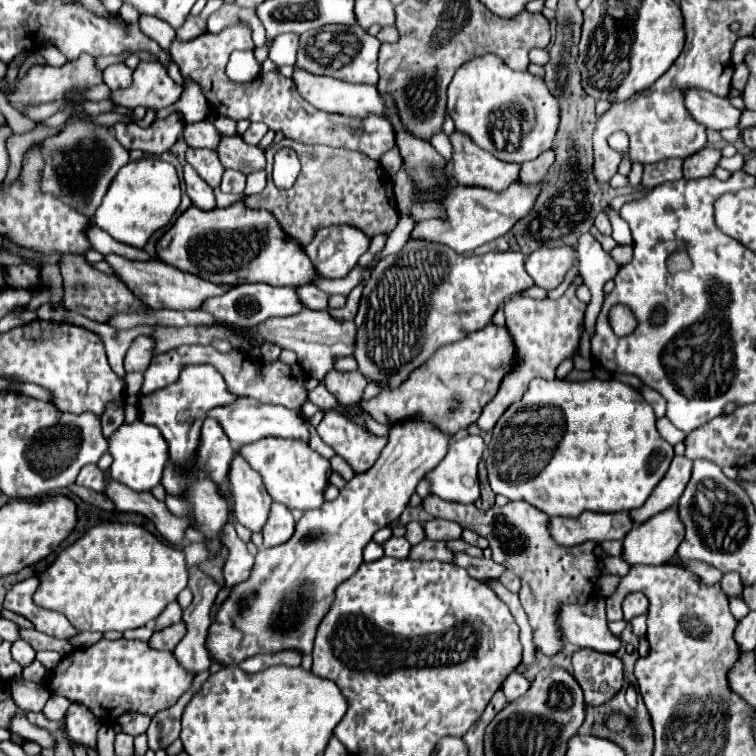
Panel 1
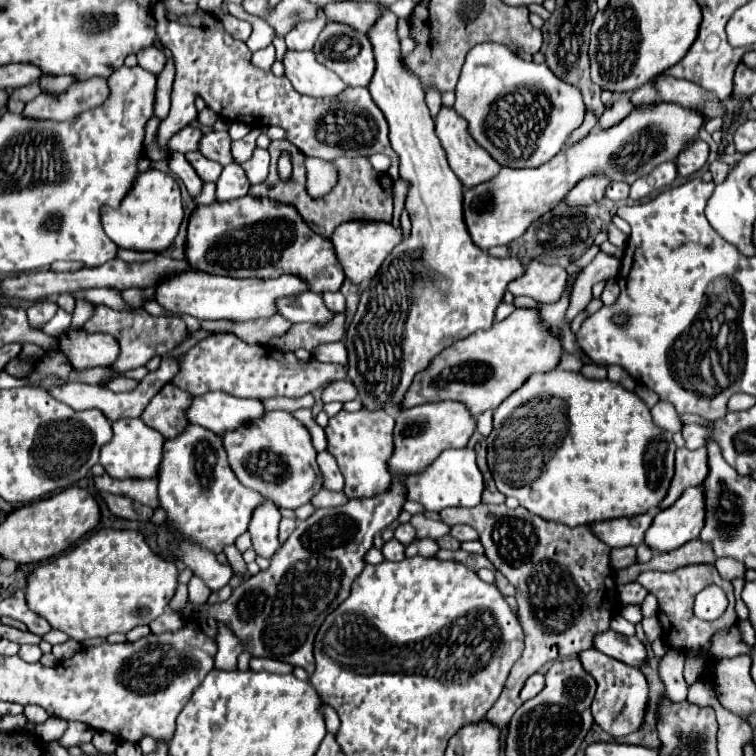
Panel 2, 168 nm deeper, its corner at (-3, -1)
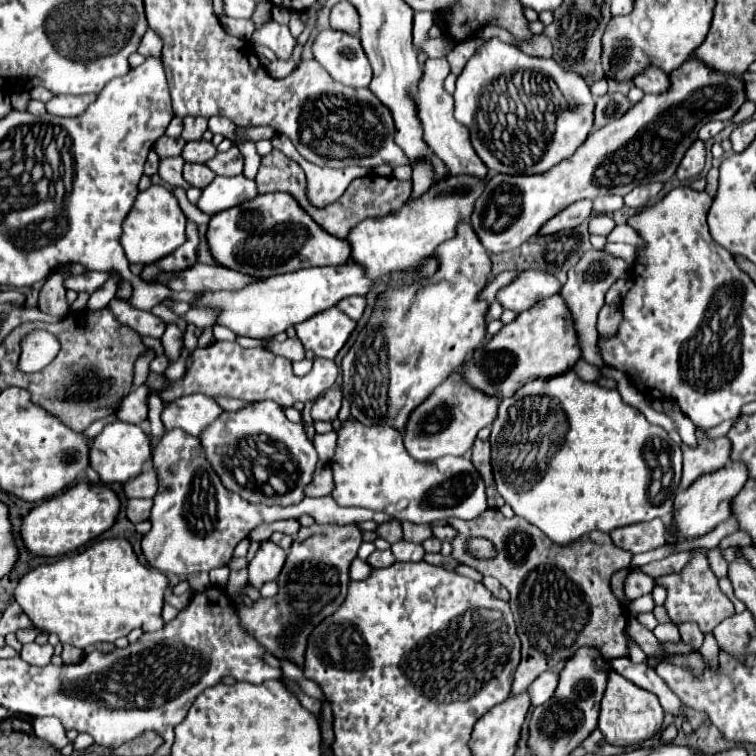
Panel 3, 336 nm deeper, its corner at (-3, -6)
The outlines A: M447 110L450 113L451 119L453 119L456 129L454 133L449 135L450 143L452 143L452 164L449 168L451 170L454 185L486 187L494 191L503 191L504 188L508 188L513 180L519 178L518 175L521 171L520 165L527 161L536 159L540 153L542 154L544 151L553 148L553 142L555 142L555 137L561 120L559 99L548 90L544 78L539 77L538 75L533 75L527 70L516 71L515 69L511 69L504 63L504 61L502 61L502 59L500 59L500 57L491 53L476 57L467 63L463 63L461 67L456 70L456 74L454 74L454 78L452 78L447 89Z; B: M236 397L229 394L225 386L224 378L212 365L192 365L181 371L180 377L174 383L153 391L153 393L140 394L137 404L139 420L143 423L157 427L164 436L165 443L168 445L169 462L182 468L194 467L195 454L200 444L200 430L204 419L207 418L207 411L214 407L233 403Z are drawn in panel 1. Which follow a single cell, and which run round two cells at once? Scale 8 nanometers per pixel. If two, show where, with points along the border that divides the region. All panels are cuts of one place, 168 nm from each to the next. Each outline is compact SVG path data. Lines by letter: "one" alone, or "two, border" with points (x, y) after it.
A: two, border (456, 130), (463, 131), (479, 146), (501, 160), (519, 165)
B: one

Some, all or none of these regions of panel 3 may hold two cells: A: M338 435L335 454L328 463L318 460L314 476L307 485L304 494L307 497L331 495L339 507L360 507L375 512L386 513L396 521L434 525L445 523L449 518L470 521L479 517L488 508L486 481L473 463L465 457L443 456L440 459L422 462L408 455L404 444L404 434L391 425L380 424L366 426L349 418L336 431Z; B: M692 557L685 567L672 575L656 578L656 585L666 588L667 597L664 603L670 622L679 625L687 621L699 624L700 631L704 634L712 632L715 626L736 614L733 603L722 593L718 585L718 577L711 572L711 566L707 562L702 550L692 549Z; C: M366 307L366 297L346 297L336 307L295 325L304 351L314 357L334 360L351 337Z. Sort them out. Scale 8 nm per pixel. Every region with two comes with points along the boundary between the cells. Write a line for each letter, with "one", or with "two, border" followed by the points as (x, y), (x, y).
A: two, border (330, 462), (333, 484), (330, 494)
B: one
C: two, border (336, 307), (346, 314), (356, 322)

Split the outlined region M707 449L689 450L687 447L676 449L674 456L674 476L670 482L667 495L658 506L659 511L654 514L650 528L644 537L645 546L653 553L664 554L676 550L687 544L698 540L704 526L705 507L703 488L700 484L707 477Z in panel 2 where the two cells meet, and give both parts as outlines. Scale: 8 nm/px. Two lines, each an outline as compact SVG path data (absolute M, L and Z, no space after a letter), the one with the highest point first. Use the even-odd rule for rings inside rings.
M687 447L676 449L674 456L674 476L670 482L667 495L658 506L664 510L672 506L687 488L700 486L707 477L707 449L689 450Z
M701 486L687 488L672 506L654 514L650 528L647 529L644 537L645 546L649 547L653 553L664 554L684 546L687 542L698 540L704 526L704 510L703 488Z

